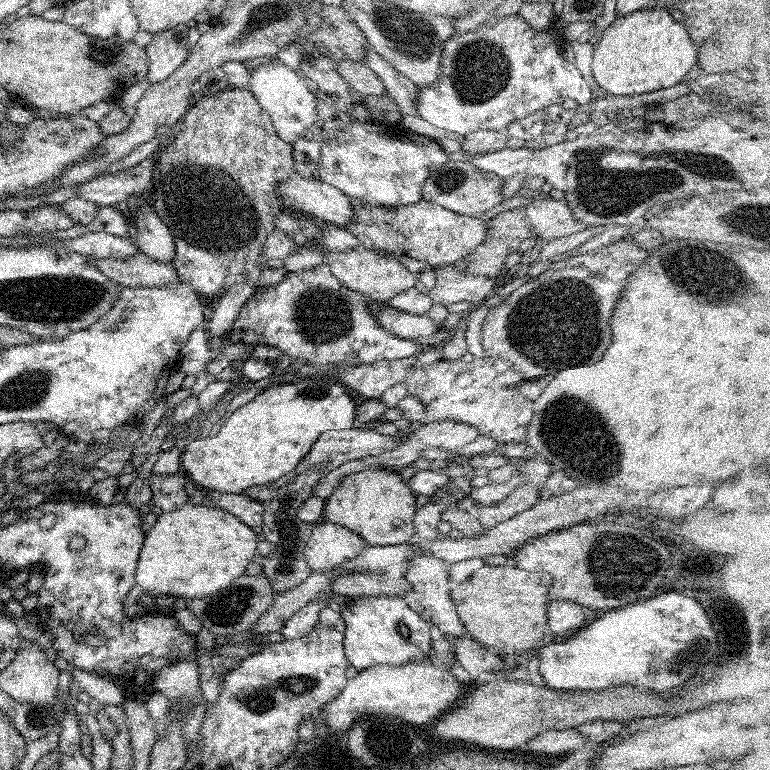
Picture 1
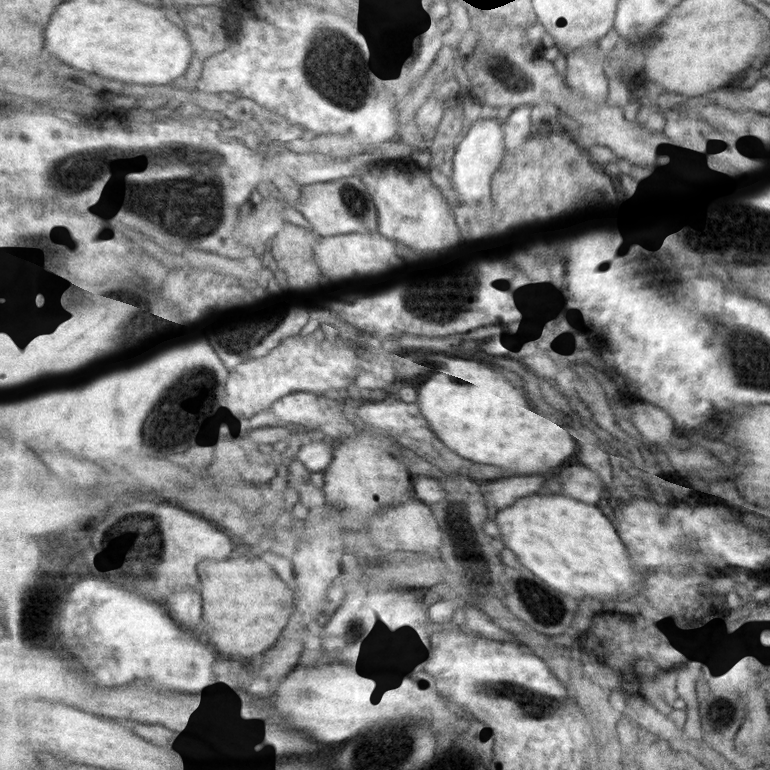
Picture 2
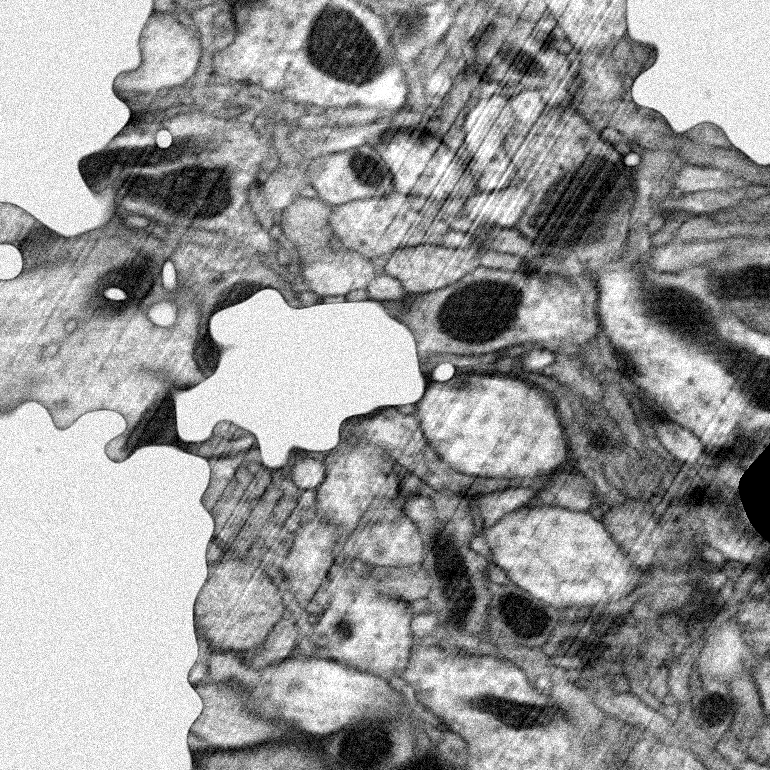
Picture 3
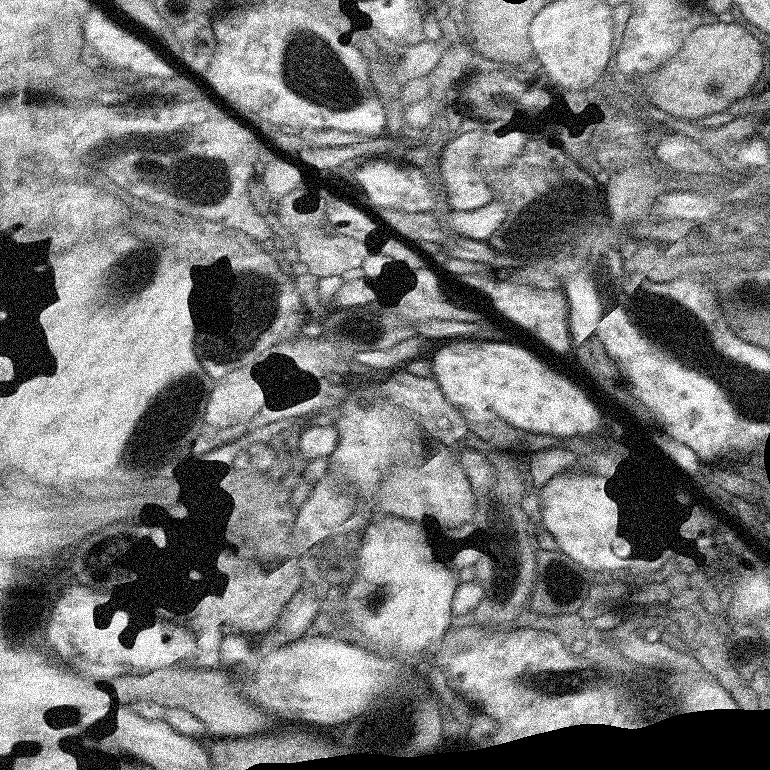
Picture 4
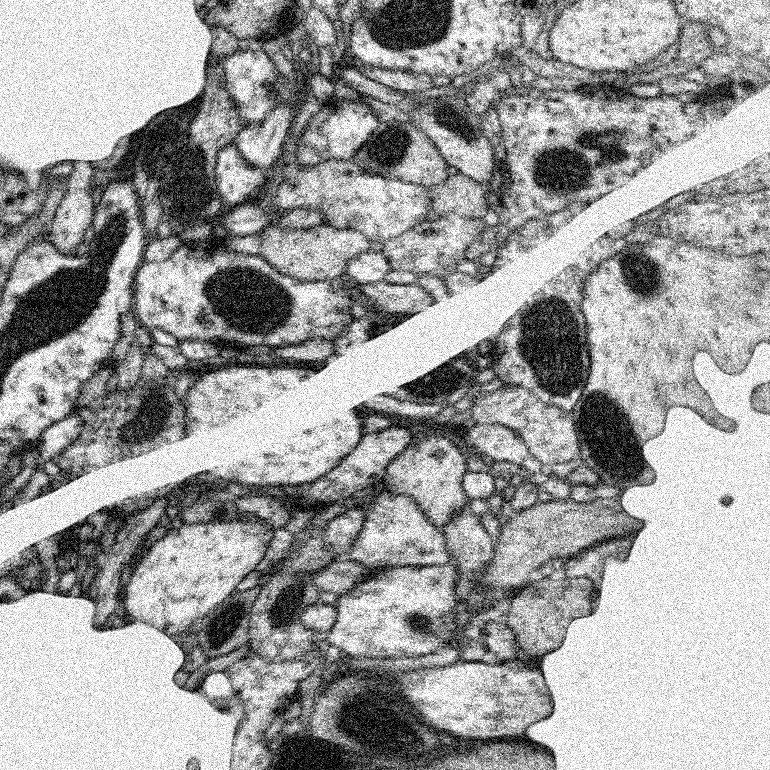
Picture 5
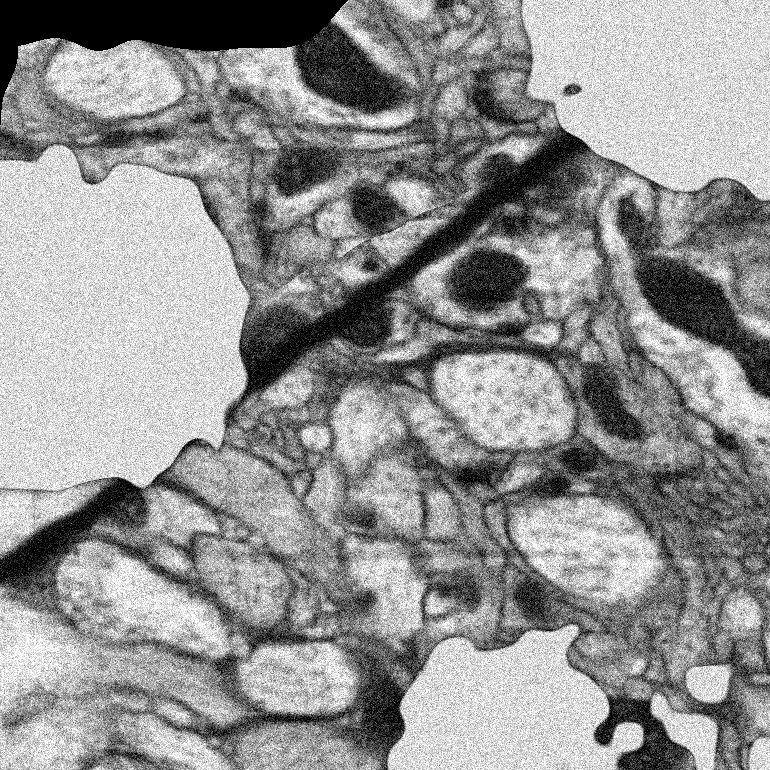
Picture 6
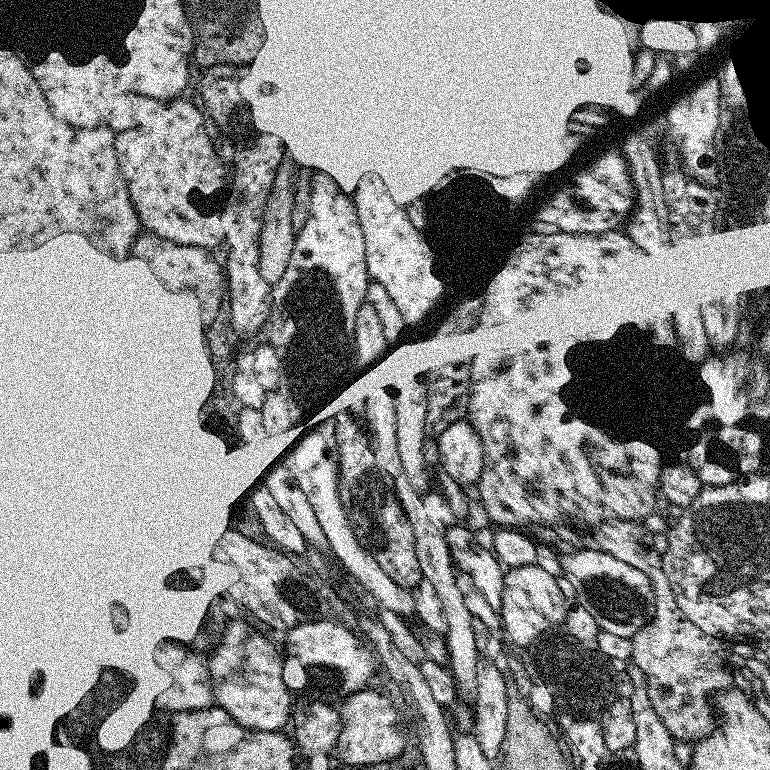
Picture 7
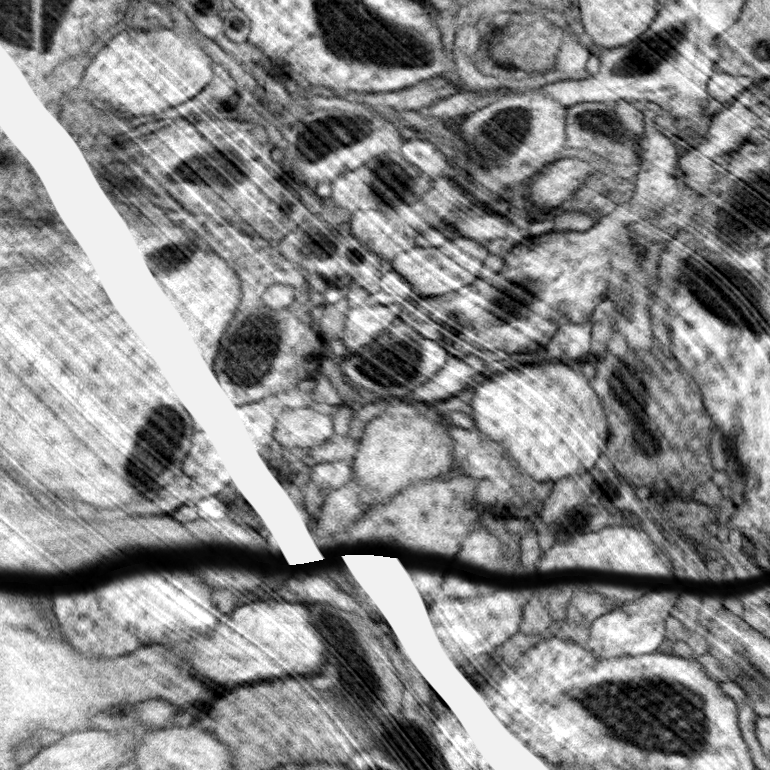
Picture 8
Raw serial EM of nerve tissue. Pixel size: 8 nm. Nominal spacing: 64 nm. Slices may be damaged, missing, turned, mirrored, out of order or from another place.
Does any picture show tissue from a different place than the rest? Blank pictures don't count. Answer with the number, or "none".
7

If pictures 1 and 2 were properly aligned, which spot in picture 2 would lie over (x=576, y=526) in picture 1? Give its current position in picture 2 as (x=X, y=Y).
(x=175, y=508)

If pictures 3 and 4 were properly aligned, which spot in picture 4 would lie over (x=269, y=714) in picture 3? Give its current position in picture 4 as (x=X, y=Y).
(x=275, y=703)

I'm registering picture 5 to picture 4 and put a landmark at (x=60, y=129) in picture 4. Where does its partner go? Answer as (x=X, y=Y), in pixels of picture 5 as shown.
(x=699, y=122)

